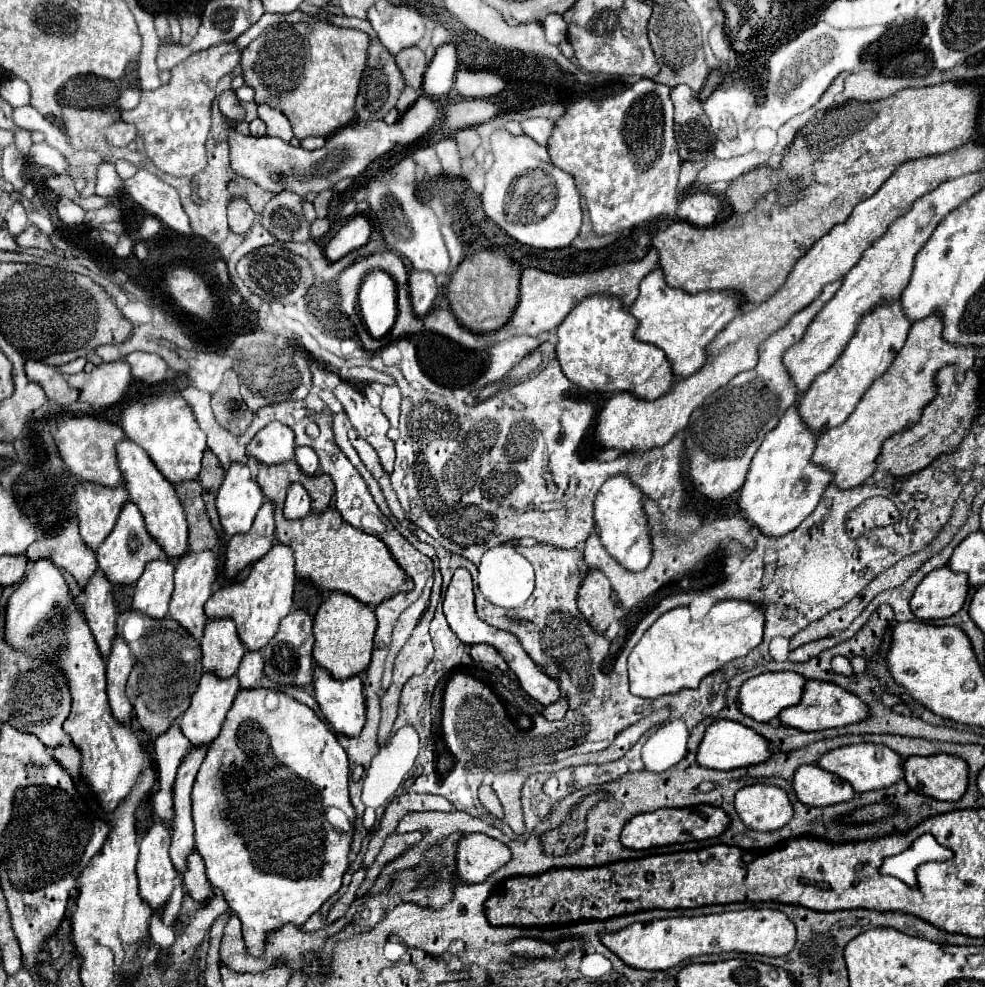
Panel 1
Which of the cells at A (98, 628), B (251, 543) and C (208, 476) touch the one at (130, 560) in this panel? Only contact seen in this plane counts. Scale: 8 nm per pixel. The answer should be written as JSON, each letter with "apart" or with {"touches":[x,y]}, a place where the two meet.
{"A":{"touches":[105,577]},"B":"apart","C":"apart"}

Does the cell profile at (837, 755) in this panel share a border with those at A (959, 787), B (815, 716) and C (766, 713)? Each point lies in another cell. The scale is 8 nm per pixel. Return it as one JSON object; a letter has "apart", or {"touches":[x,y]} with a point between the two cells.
{"A":{"touches":[904,769]},"B":"apart","C":"apart"}

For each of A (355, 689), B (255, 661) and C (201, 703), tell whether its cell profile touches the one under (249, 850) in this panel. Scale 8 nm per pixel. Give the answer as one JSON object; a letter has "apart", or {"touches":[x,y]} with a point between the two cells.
{"A":{"touches":[330,725]},"B":{"touches":[250,688]},"C":{"touches":[225,719]}}

